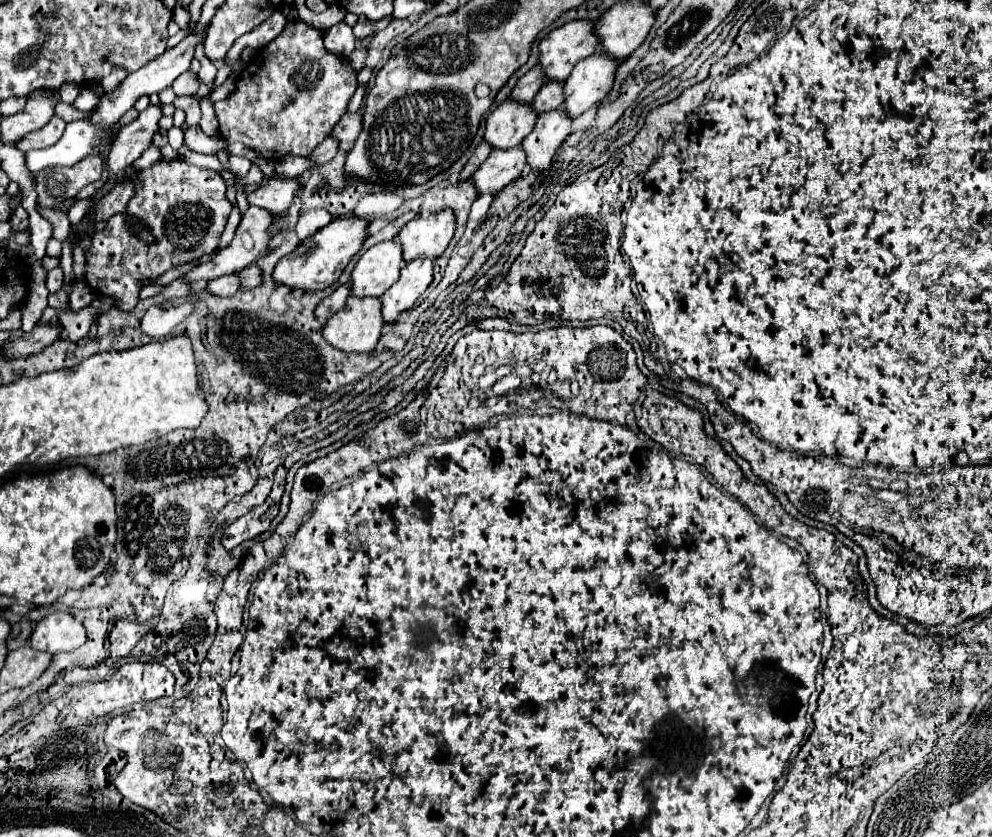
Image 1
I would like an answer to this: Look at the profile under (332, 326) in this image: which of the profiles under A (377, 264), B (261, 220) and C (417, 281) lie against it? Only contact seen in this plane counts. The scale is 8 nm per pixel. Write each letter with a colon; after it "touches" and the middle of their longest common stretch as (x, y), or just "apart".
A: touches (364, 296)
B: apart
C: touches (381, 312)

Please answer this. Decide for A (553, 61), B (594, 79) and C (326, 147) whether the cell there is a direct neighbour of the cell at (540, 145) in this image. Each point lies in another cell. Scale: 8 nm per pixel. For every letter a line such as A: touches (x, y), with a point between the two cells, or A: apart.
A: apart
B: touches (567, 113)
C: apart

